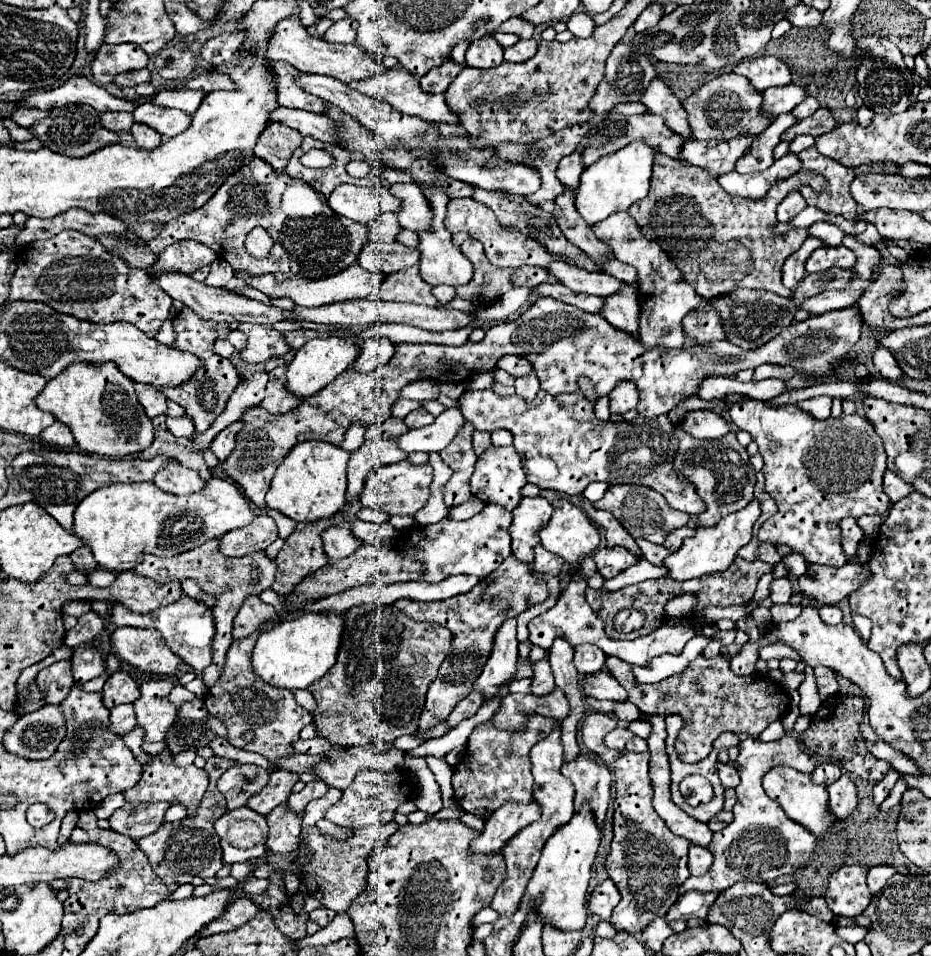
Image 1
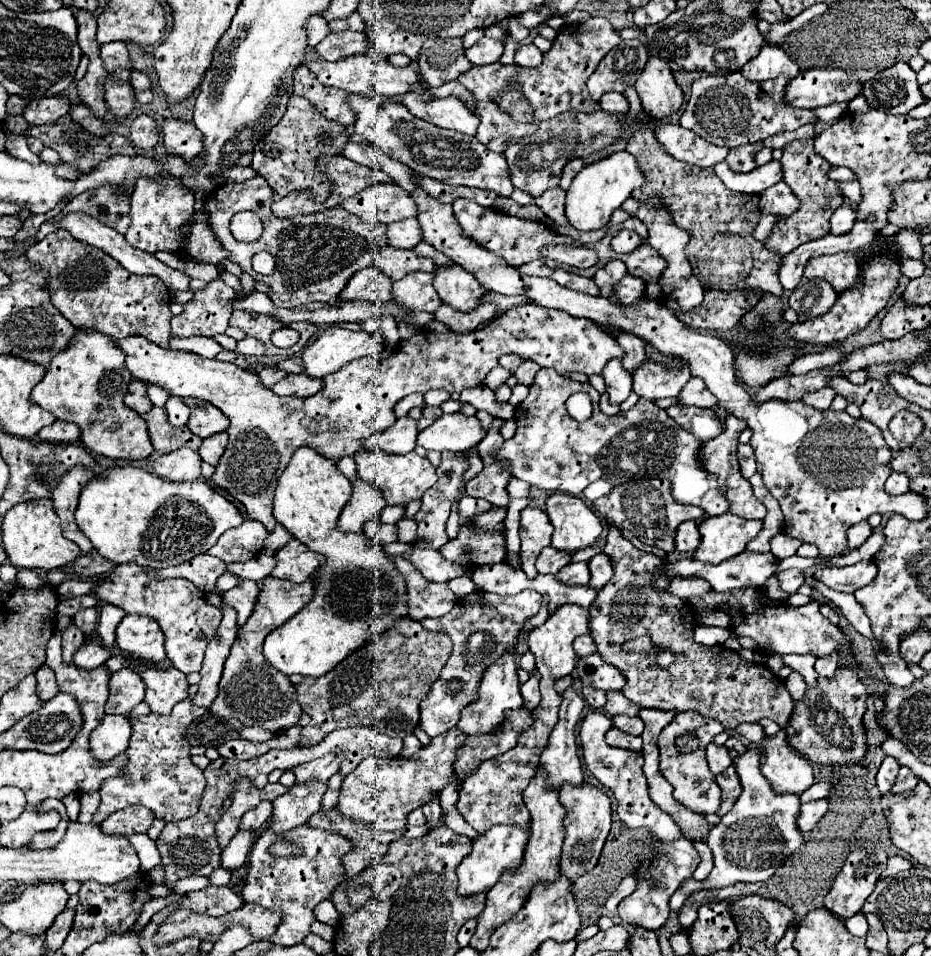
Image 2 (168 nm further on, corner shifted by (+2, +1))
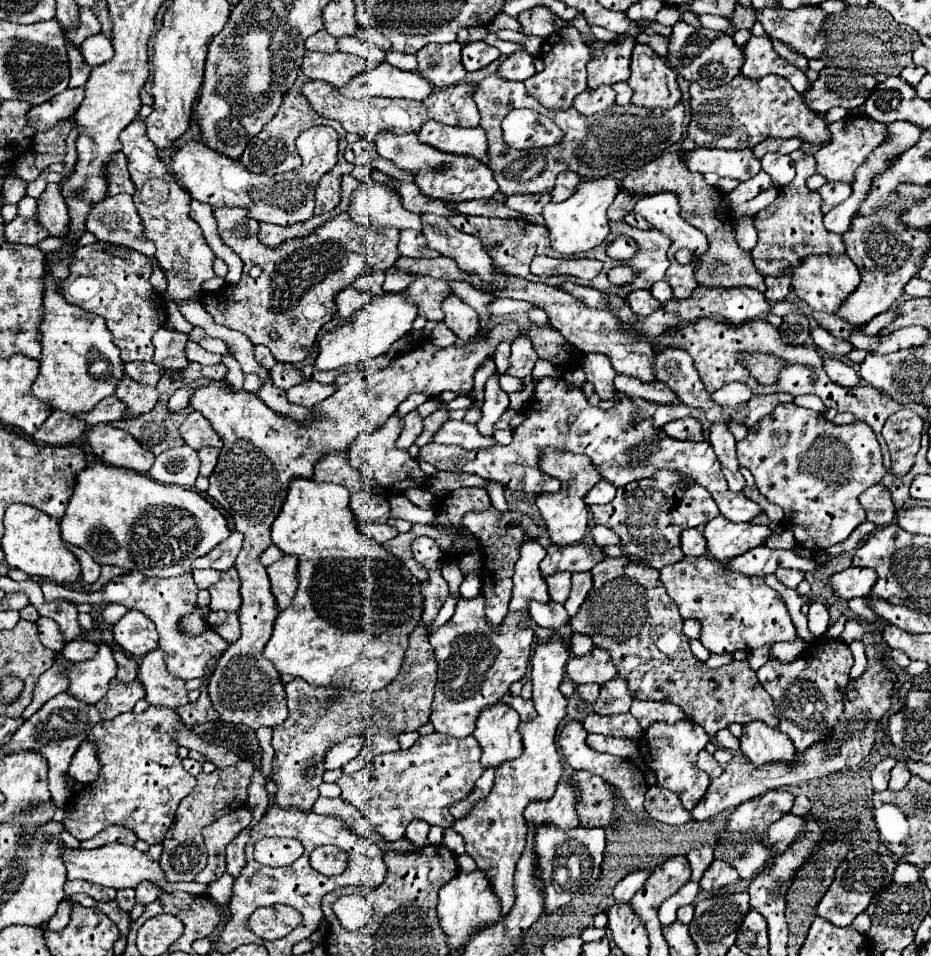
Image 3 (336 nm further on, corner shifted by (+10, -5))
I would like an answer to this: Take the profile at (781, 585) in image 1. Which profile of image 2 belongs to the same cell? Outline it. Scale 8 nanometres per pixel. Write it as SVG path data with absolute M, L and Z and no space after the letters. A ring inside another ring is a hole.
M797 568L783 570L783 572L779 572L779 574L777 574L777 578L779 578L779 588L781 588L783 592L787 592L787 594L797 592L797 588L805 582L803 572L801 572L801 570L797 570Z

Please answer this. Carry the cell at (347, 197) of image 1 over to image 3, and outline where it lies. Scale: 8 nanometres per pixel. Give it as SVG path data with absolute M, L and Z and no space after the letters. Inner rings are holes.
M385 184L359 186L351 194L349 216L357 224L365 226L395 226L395 228L413 228L421 230L421 216L405 210L401 198Z

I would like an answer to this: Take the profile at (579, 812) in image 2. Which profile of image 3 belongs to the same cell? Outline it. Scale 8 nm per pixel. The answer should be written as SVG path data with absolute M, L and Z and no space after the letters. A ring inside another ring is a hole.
M541 826L535 834L533 850L537 852L539 862L537 878L541 878L545 892L543 914L551 914L553 910L569 904L579 892L585 892L599 880L605 850L605 830L577 826L573 830L561 832L557 826Z

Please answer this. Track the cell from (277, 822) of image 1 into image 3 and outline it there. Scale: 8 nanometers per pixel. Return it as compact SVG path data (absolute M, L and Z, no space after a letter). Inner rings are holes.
M415 628L409 636L409 650L401 674L383 690L373 694L359 694L347 688L317 688L305 684L301 678L293 678L285 684L289 716L281 724L281 730L273 730L273 770L269 780L277 784L275 804L281 808L309 810L319 798L319 784L323 782L325 754L331 746L353 734L383 734L399 736L401 732L413 732L429 722L433 688L437 682L437 662L433 646L425 636L425 628Z

